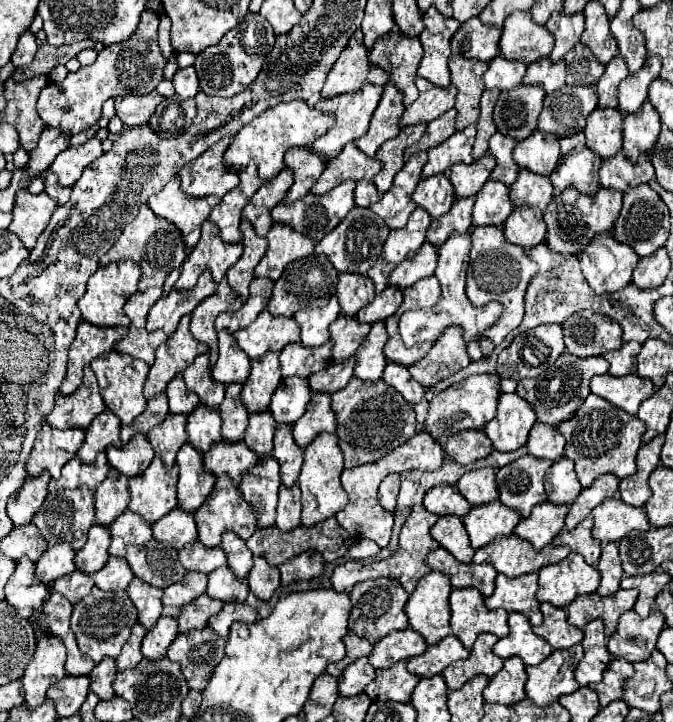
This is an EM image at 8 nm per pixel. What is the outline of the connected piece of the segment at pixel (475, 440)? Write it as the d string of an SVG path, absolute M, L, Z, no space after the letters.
M463 430L445 440L443 450L459 464L471 464L479 458L487 458L493 450L491 440L483 434L483 430Z

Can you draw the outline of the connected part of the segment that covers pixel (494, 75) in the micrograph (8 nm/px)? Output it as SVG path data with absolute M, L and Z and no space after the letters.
M497 56L489 62L487 72L483 74L485 88L497 88L497 90L511 90L521 84L525 76L527 64L519 60L507 60L503 56Z

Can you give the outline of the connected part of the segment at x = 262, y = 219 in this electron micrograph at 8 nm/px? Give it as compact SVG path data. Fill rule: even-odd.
M289 168L281 170L271 182L265 182L249 200L249 204L243 208L241 218L249 220L259 236L265 236L271 230L273 226L271 210L285 198L287 190L291 188L291 182L293 182L293 172Z

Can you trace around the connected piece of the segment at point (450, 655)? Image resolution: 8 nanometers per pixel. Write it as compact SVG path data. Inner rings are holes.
M453 634L445 638L443 642L437 642L435 646L427 646L427 650L419 656L413 656L409 660L407 670L419 678L431 678L435 674L441 674L443 668L457 660L465 660L469 656L469 650L455 638Z

